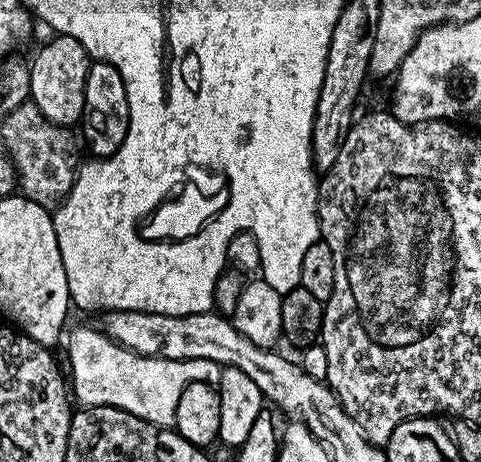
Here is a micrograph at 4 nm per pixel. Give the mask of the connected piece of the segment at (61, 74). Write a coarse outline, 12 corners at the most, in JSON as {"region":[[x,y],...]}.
{"region":[[60,35],[29,65],[29,97],[47,120],[83,115],[91,58]]}

